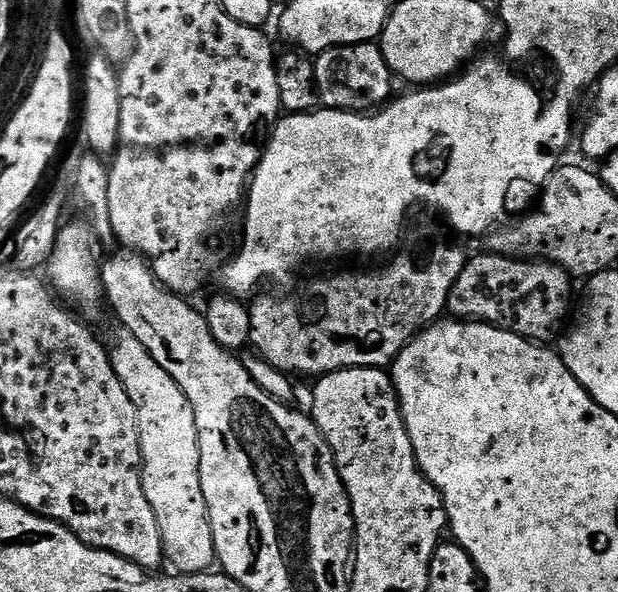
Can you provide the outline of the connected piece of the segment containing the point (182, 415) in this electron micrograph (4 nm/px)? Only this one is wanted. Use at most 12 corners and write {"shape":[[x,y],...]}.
{"shape":[[122,331],[110,362],[136,403],[144,495],[165,560],[216,558],[192,403]]}

